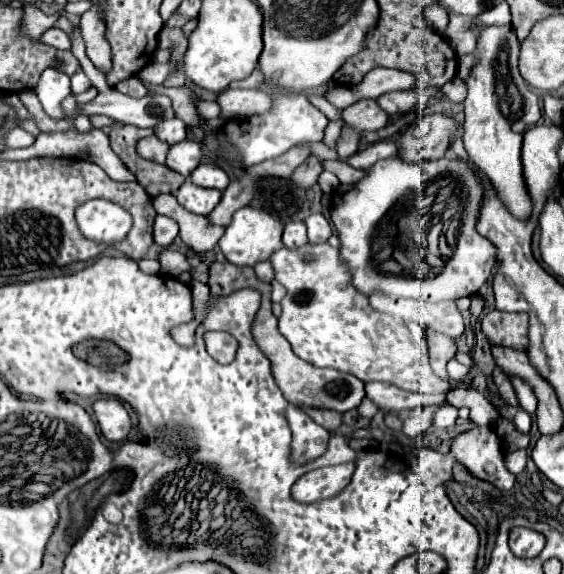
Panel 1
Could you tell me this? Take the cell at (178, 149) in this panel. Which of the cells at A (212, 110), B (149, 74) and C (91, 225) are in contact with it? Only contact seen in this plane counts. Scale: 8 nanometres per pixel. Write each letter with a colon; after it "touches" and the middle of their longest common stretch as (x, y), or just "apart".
A: apart
B: apart
C: apart

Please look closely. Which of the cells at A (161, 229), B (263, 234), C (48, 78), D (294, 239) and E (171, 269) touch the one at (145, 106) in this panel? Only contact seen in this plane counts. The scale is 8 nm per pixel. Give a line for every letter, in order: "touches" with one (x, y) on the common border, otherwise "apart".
A: apart
B: apart
C: touches (62, 106)
D: apart
E: apart

